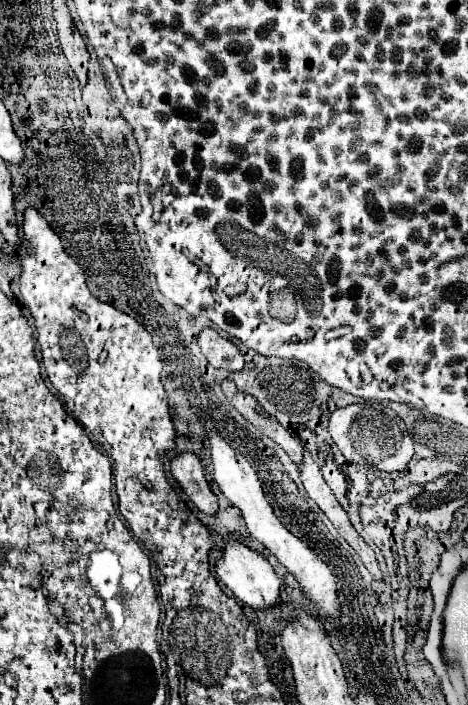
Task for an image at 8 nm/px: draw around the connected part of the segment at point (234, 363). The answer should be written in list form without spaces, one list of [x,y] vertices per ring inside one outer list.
[[[206,328],[202,330],[200,338],[198,338],[200,350],[206,356],[206,360],[214,366],[214,368],[222,368],[228,372],[240,372],[244,366],[244,358],[238,350],[238,346],[230,340],[226,340],[224,336],[220,336],[216,330]]]

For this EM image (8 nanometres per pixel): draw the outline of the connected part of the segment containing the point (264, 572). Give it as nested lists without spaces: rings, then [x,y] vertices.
[[[230,540],[224,550],[224,556],[216,564],[216,572],[218,572],[218,578],[230,588],[230,592],[240,602],[248,604],[250,608],[266,610],[266,608],[280,604],[280,578],[276,576],[276,572],[268,560],[264,560],[260,554],[246,548],[244,544]]]

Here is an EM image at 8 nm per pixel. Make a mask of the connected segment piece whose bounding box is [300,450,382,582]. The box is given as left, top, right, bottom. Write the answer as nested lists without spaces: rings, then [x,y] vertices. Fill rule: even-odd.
[[[304,450],[304,466],[300,468],[300,474],[302,474],[302,484],[308,492],[308,496],[320,506],[320,510],[328,516],[328,520],[336,526],[336,530],[340,532],[340,536],[356,550],[356,554],[360,556],[360,560],[364,562],[364,566],[370,570],[372,578],[376,582],[382,580],[382,572],[378,568],[378,562],[376,562],[376,556],[374,556],[374,550],[366,544],[366,540],[354,530],[354,526],[350,524],[348,520],[348,514],[346,510],[338,504],[338,500],[334,498],[332,490],[328,488],[328,484],[324,482],[322,478],[322,472],[318,468],[318,464],[312,460],[310,452]]]

